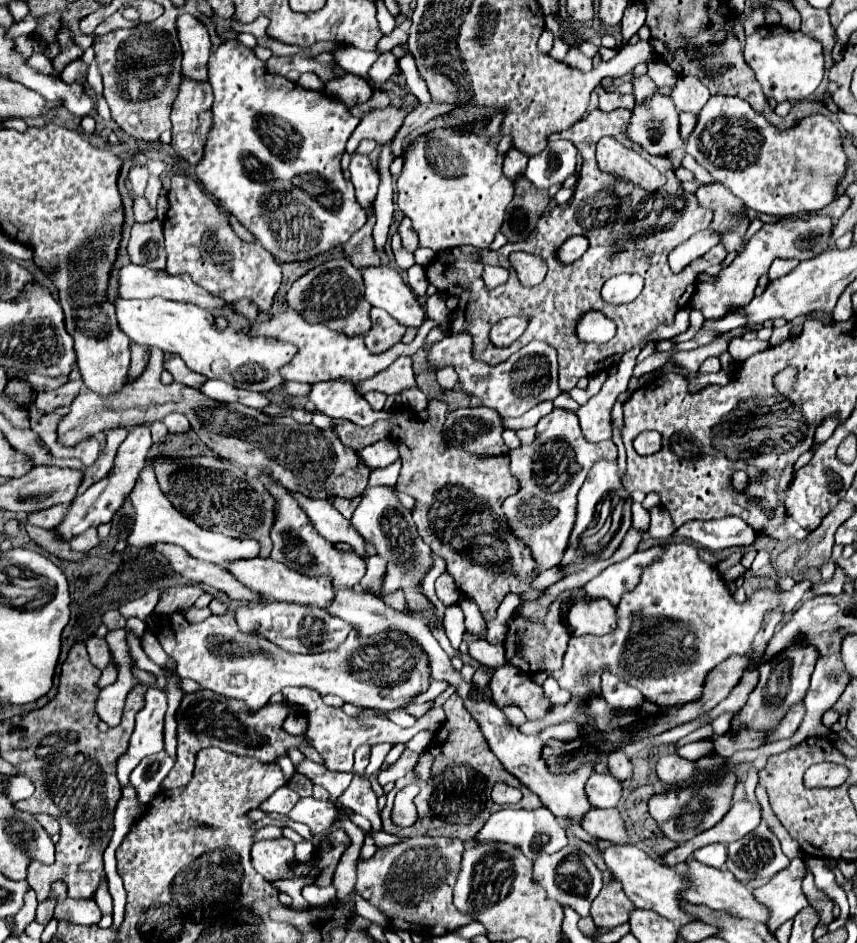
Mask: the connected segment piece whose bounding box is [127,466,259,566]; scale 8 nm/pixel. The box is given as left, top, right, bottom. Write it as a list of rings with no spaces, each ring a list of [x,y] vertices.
[[[151,466],[143,468],[143,472],[139,476],[139,484],[135,486],[135,492],[131,492],[129,500],[133,504],[133,510],[135,510],[137,518],[135,518],[133,532],[127,538],[127,544],[149,546],[149,544],[157,544],[157,542],[173,542],[173,544],[181,546],[183,550],[187,550],[187,554],[191,554],[193,558],[199,558],[199,560],[205,560],[205,562],[211,562],[211,564],[217,564],[217,566],[225,566],[225,564],[231,564],[235,560],[249,560],[249,558],[259,556],[259,544],[255,540],[249,540],[249,538],[239,540],[239,538],[229,538],[229,536],[223,536],[223,534],[203,530],[191,518],[181,514],[167,500],[167,496],[161,492]]]

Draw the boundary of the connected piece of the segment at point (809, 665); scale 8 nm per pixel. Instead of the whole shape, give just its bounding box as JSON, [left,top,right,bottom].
[731,640,819,732]

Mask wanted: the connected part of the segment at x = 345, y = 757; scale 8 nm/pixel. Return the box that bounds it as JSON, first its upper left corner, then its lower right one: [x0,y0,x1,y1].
[283,688,445,772]

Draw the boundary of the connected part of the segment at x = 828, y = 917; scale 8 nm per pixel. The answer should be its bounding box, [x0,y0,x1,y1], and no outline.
[803,872,835,926]

